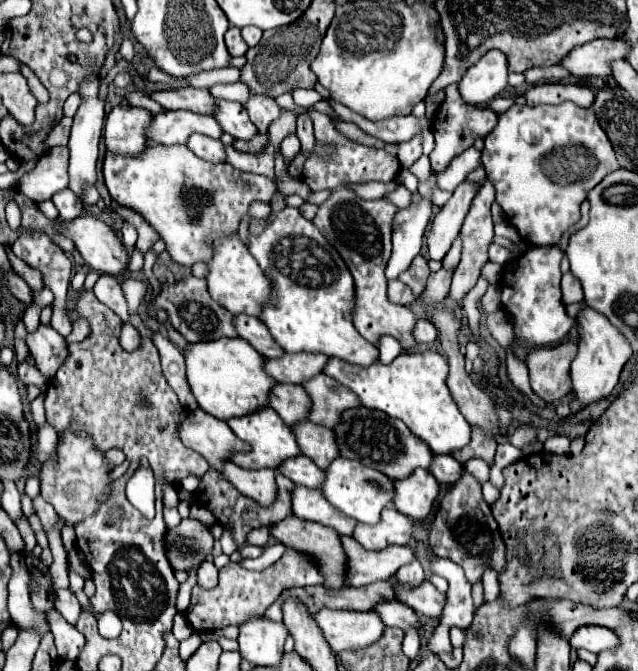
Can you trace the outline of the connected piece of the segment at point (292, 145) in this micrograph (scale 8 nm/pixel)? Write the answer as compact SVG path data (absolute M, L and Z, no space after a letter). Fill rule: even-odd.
M290 133L284 141L282 141L282 155L284 159L294 159L300 151L300 141L296 137L296 133Z

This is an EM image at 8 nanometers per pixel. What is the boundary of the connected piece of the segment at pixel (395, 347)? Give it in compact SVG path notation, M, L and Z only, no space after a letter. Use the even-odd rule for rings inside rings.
M382 337L378 349L380 349L380 363L384 363L384 365L392 363L402 353L400 343L396 343L396 339L392 339L392 337Z

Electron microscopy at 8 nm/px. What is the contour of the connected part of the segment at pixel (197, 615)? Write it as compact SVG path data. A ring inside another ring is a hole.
M286 547L286 553L268 569L264 571L248 571L244 567L232 567L228 563L224 569L220 569L220 581L214 589L192 589L192 601L186 611L186 621L194 631L218 631L228 625L240 625L244 619L252 619L252 615L264 615L264 611L278 599L278 595L284 589L290 587L306 587L306 585L322 585L324 579L318 573L316 563L294 551L292 547Z

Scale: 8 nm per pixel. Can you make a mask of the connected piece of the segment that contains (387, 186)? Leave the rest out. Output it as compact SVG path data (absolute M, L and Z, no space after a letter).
M364 183L364 185L352 185L352 191L362 199L380 199L394 187L396 183Z

